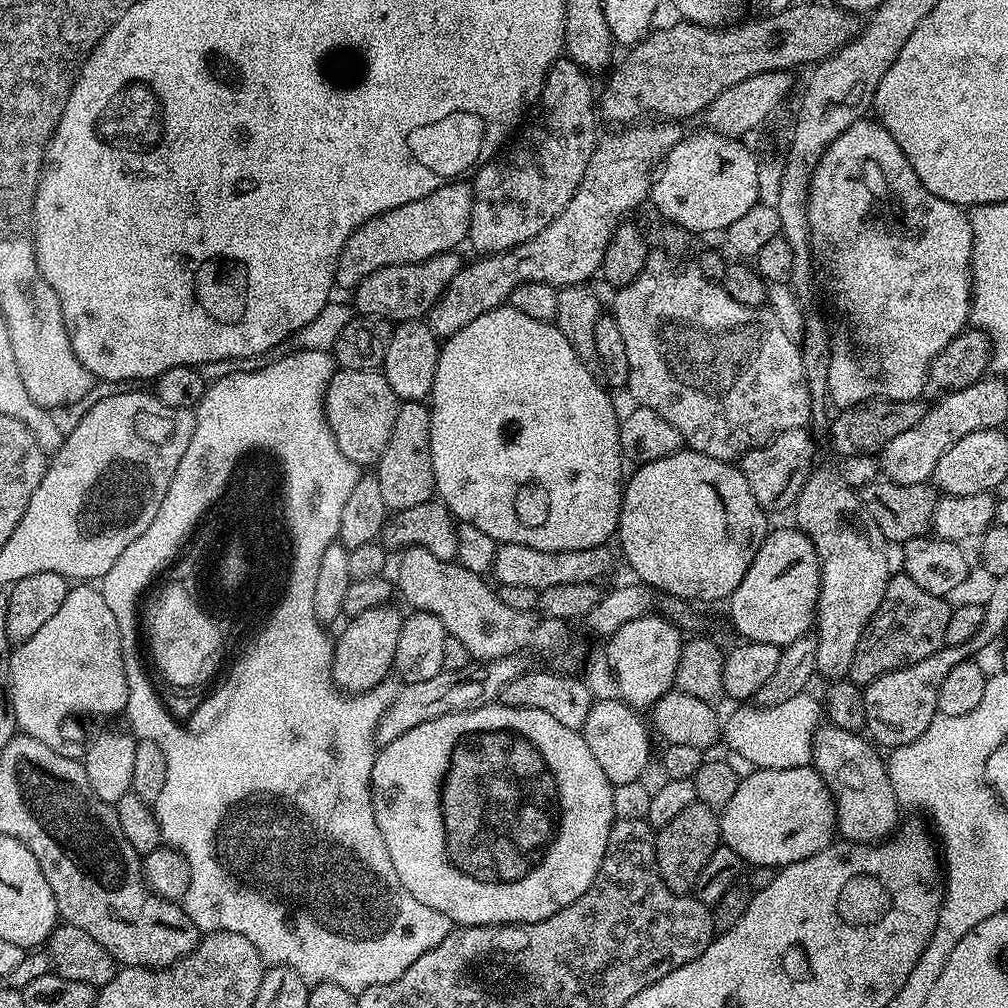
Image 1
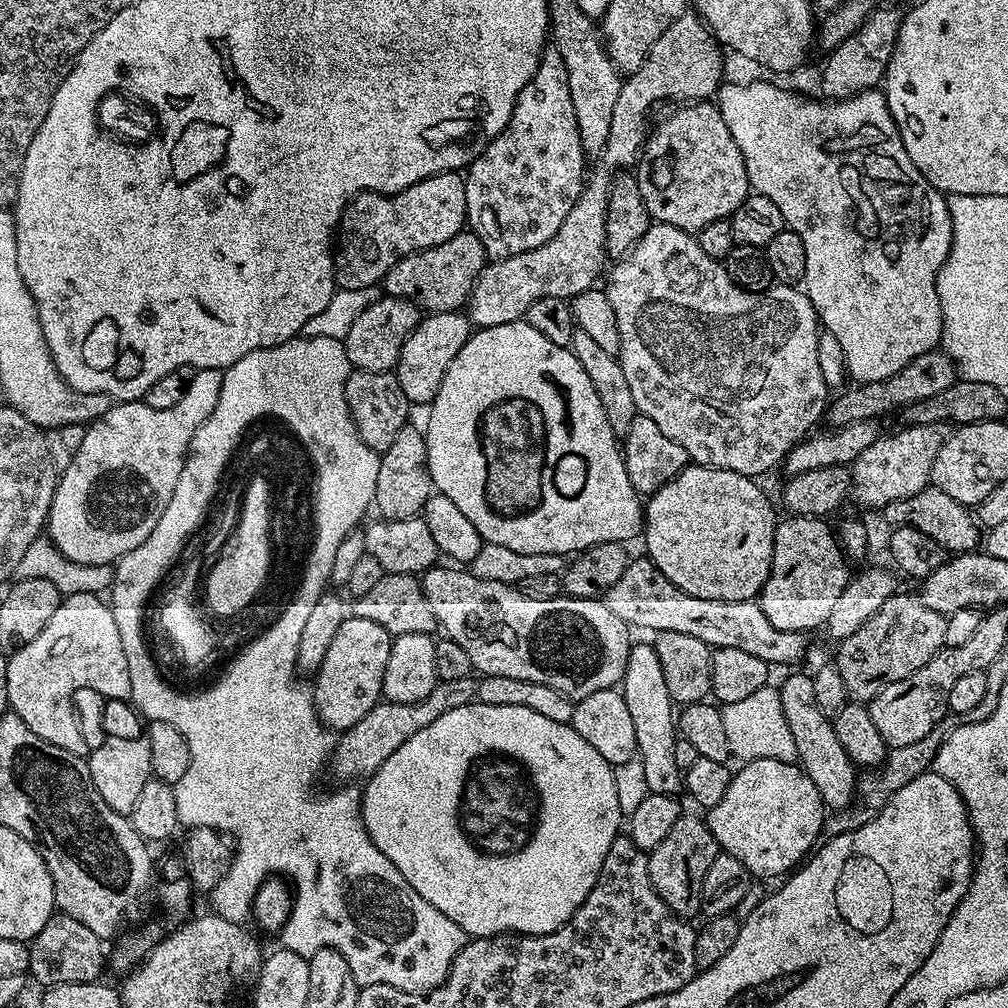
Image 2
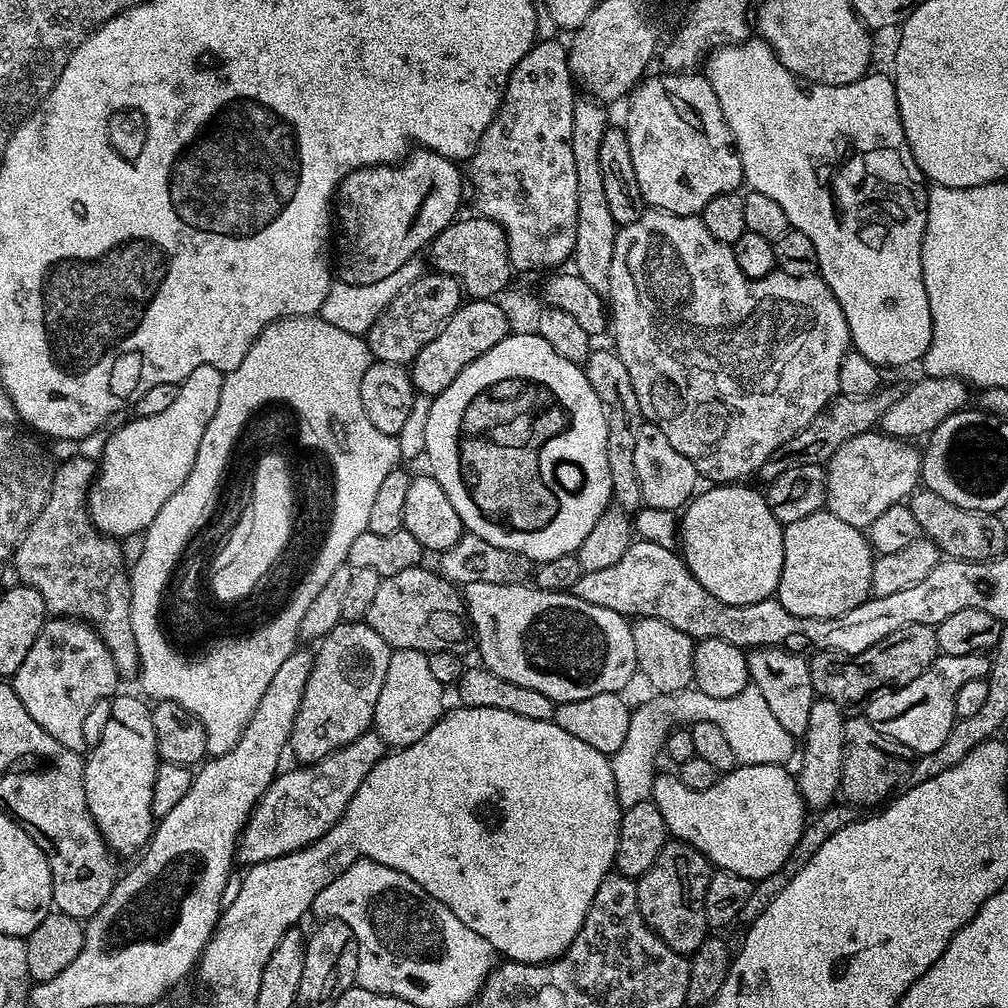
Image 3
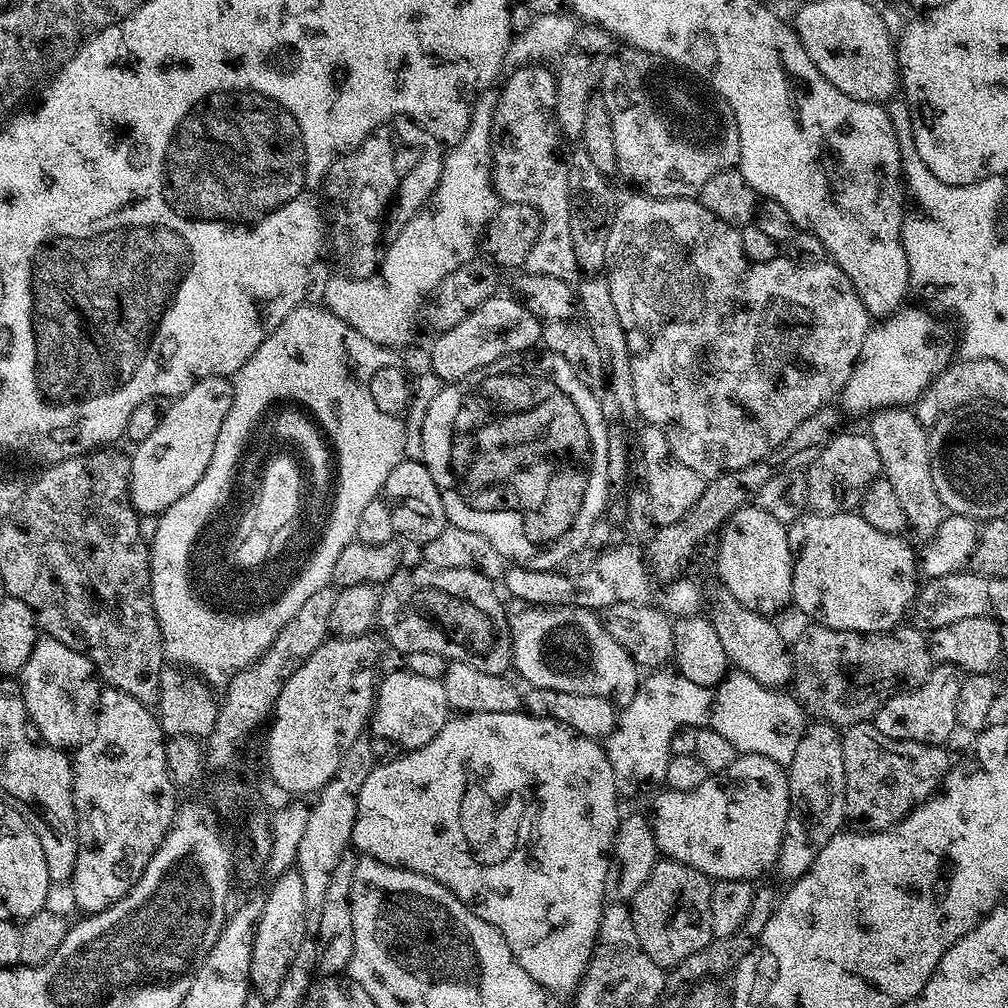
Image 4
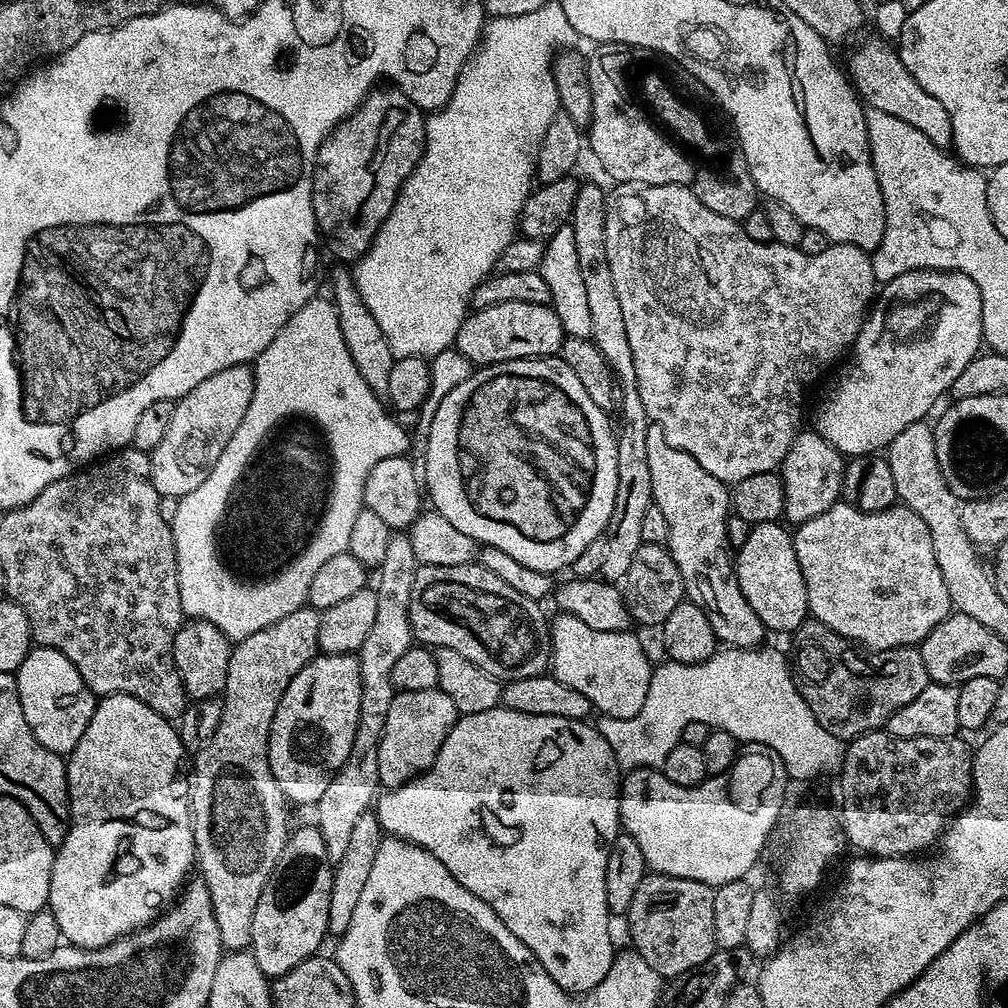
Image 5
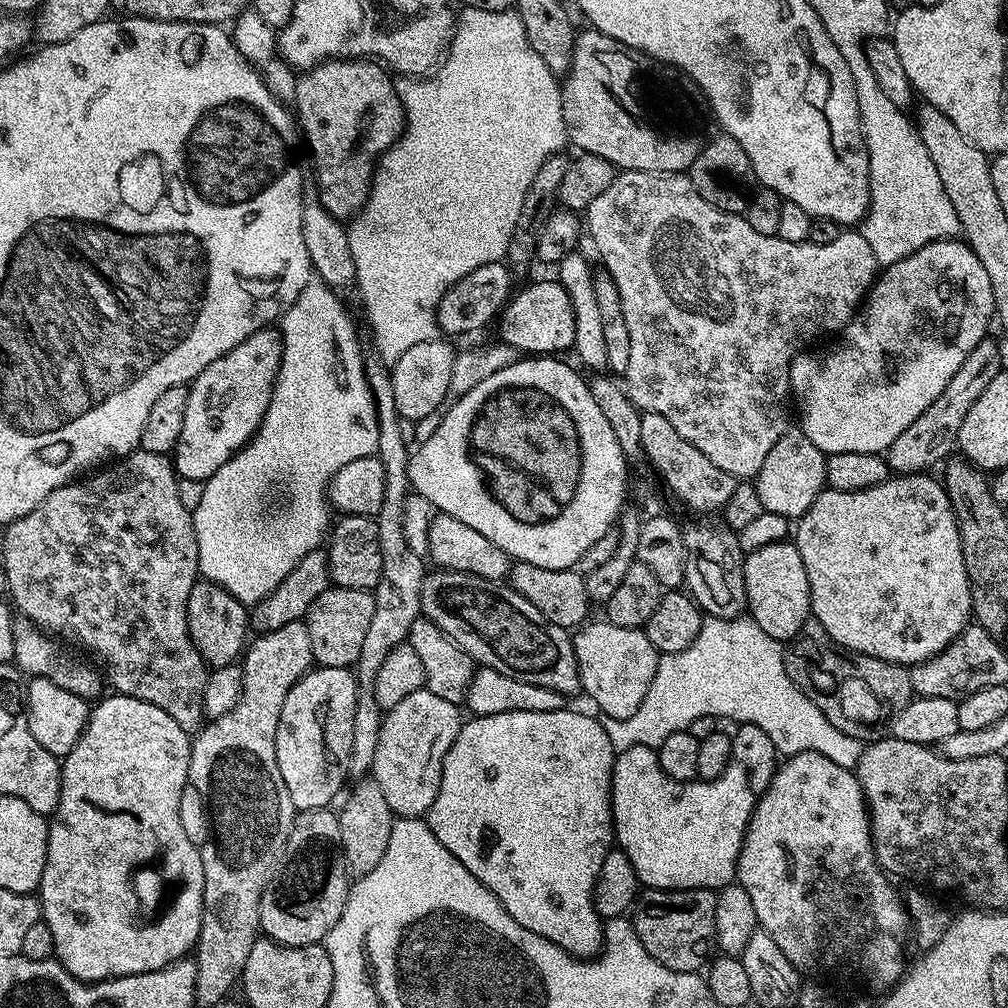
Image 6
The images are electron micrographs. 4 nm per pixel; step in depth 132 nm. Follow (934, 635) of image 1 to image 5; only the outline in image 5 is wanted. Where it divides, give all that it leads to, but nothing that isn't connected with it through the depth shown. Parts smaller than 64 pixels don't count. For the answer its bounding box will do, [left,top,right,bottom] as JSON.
[790,618,930,742]

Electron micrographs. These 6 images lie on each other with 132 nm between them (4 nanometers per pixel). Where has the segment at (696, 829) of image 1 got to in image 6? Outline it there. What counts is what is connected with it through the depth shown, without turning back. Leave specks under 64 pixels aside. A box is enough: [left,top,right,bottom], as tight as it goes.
[630,888,716,972]

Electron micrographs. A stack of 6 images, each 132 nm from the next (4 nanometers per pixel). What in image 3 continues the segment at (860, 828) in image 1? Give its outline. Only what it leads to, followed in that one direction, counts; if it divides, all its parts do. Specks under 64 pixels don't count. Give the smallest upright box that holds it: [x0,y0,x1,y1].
[747,647,814,738]

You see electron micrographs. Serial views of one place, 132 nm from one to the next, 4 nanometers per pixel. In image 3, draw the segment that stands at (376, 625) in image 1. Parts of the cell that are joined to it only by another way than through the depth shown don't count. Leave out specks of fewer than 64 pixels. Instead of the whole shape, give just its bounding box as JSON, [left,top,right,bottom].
[290,622,392,765]

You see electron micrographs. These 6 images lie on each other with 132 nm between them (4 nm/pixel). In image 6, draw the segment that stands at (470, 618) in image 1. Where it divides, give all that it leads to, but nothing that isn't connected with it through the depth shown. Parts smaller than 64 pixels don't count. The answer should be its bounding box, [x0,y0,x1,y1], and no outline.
[572,622,660,718]

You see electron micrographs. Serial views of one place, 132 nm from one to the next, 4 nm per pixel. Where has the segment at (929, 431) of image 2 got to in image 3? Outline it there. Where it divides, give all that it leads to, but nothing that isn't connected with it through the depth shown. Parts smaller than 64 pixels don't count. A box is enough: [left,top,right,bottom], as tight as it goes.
[826,430,922,530]

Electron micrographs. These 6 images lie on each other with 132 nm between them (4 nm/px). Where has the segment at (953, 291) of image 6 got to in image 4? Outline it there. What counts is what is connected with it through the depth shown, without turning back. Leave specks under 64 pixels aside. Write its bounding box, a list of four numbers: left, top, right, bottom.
[838,307,953,417]

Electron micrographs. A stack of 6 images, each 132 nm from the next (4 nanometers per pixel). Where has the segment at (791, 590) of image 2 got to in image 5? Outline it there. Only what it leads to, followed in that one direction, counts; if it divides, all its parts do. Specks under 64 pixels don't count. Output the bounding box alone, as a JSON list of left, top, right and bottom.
[792,502,953,652]

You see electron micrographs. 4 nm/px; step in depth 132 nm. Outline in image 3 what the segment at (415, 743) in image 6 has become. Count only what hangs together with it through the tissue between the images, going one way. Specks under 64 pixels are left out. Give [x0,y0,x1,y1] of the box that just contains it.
[374,648,445,750]

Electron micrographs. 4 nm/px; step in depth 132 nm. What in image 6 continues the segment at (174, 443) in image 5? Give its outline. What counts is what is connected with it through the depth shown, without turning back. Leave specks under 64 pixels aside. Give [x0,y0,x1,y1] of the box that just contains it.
[174,327,282,480]

